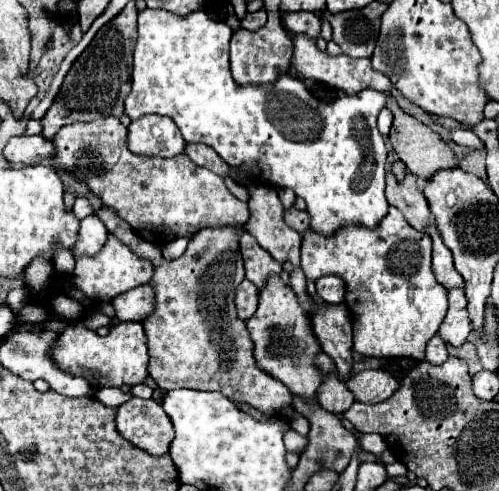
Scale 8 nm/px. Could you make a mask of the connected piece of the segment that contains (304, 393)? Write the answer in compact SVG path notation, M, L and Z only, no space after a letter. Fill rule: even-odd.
M268 276L264 288L258 290L258 310L246 320L248 334L254 342L254 360L260 370L284 382L298 398L316 400L318 388L324 382L324 374L314 364L320 354L320 344L312 332L310 318L300 306L296 294L280 276Z

